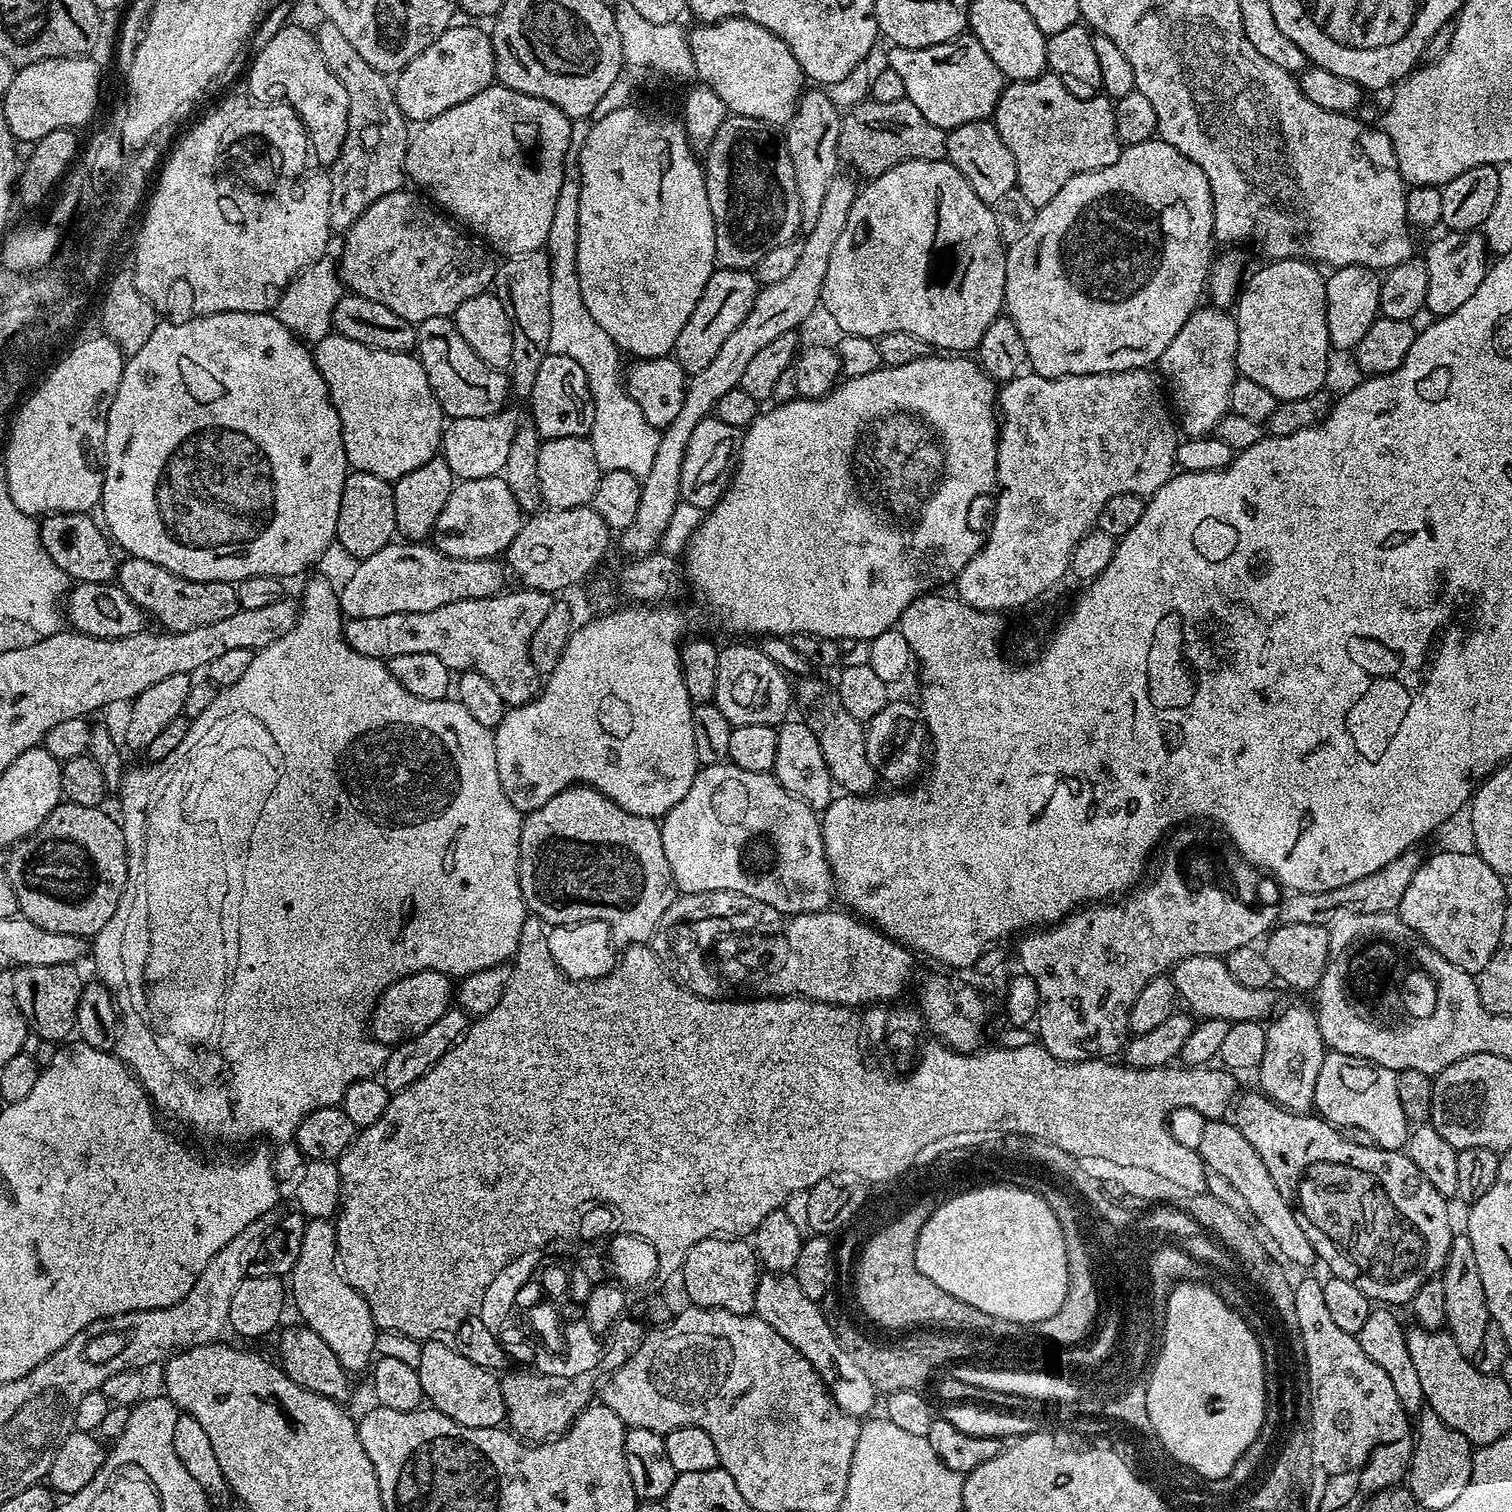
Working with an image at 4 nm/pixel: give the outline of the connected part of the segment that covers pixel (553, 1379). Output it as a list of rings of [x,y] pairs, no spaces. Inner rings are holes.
[[[505,1371],[500,1376],[500,1389],[502,1398],[506,1402],[506,1424],[511,1431],[515,1432],[521,1440],[525,1442],[543,1442],[549,1438],[564,1435],[570,1425],[578,1418],[578,1414],[583,1408],[593,1403],[591,1375],[570,1377],[560,1377],[555,1374],[543,1376],[540,1372],[508,1372]]]

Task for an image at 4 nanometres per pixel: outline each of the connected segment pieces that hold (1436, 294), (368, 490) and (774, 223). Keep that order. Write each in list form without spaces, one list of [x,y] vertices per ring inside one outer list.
[[[1445,231],[1428,248],[1428,253],[1423,253],[1423,260],[1426,262],[1426,275],[1430,278],[1426,285],[1426,302],[1424,306],[1432,312],[1433,317],[1439,318],[1454,314],[1458,306],[1462,306],[1474,295],[1474,290],[1482,286],[1484,276],[1490,267],[1490,251],[1488,244],[1479,231],[1475,232],[1449,232]]]
[[[349,471],[342,486],[342,502],[338,506],[335,543],[341,544],[350,555],[356,556],[357,561],[362,561],[370,558],[370,554],[378,554],[382,546],[393,543],[396,535],[392,484],[378,478],[378,474]]]
[[[725,115],[722,126],[714,134],[710,146],[702,156],[704,169],[704,181],[706,182],[706,198],[710,198],[710,214],[714,214],[714,234],[716,235],[716,263],[722,268],[742,268],[745,270],[755,269],[756,264],[774,246],[782,246],[793,239],[792,235],[800,232],[800,207],[798,206],[798,186],[794,186],[794,166],[790,162],[788,148],[779,135],[775,136],[773,129],[760,120],[746,118],[745,116]]]

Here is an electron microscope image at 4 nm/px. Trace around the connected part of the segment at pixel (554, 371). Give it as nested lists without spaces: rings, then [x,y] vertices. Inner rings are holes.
[[[549,354],[544,357],[539,367],[530,399],[532,415],[530,421],[539,437],[544,440],[554,438],[587,437],[594,422],[594,406],[592,405],[590,386],[582,367],[570,357],[562,354]]]

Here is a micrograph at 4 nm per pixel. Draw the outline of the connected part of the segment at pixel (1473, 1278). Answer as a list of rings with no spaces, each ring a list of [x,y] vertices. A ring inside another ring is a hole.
[[[1466,1234],[1453,1235],[1444,1270],[1438,1278],[1442,1282],[1442,1290],[1446,1298],[1446,1331],[1454,1338],[1458,1350],[1462,1350],[1464,1356],[1475,1357],[1477,1350],[1482,1346],[1482,1338],[1486,1338],[1490,1317],[1486,1306],[1486,1290],[1482,1290],[1482,1277],[1478,1274],[1478,1262],[1474,1258],[1474,1246]]]

